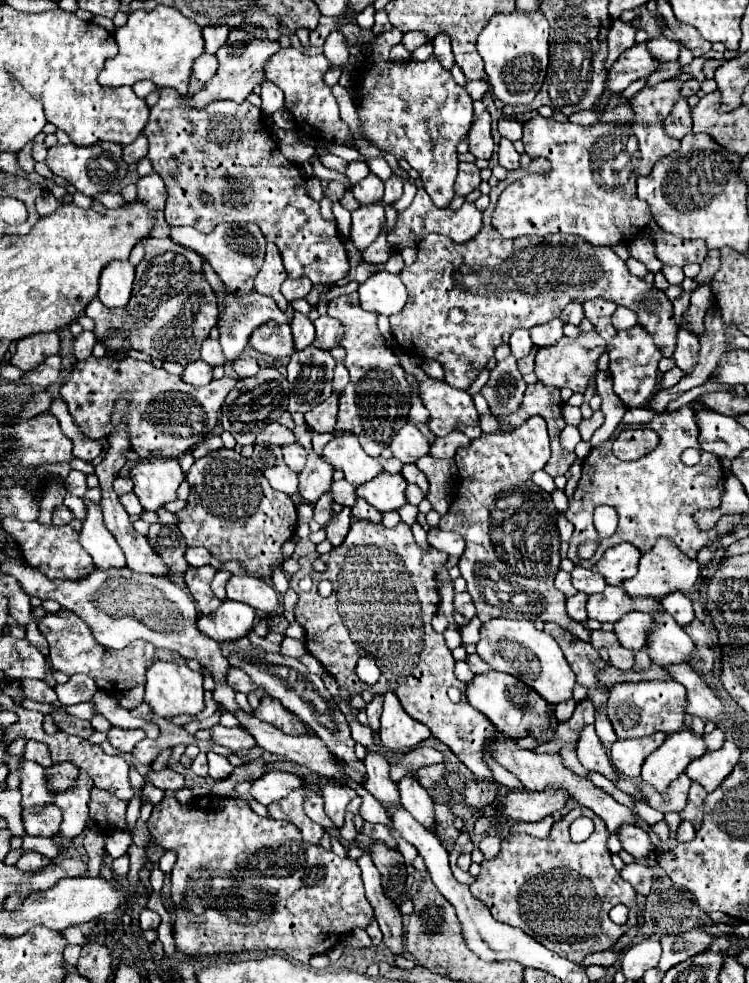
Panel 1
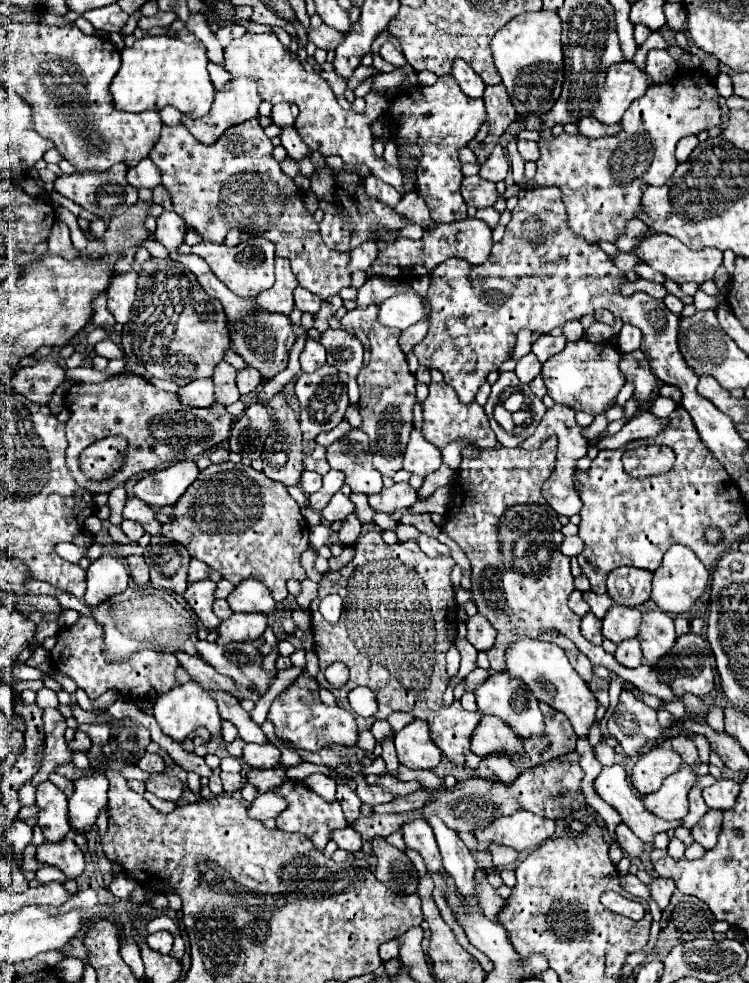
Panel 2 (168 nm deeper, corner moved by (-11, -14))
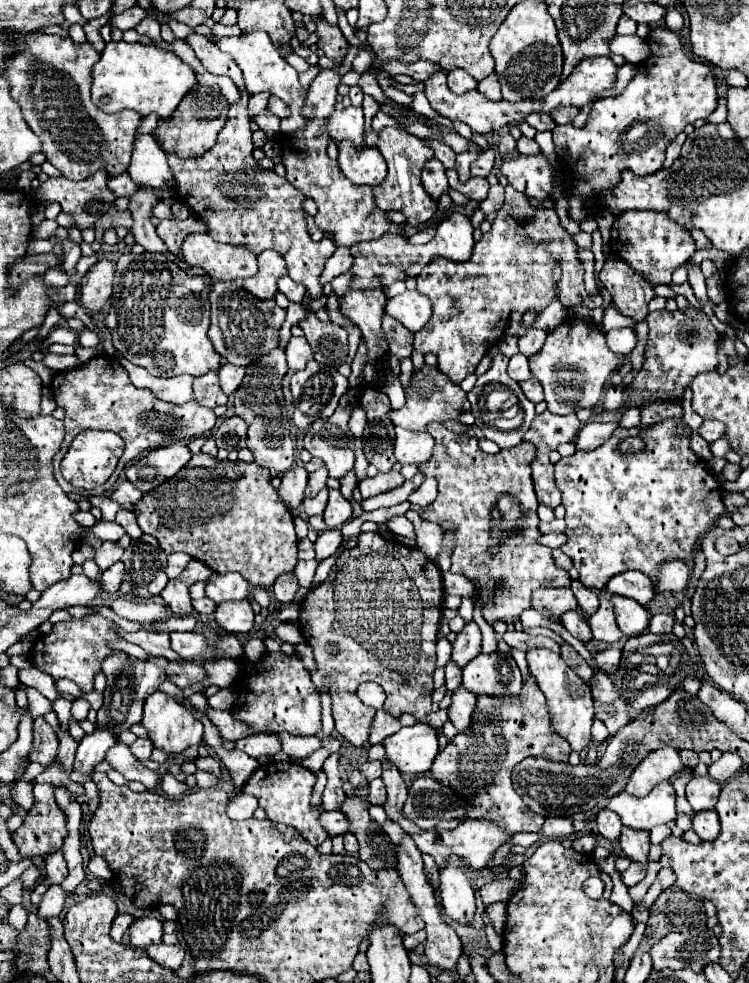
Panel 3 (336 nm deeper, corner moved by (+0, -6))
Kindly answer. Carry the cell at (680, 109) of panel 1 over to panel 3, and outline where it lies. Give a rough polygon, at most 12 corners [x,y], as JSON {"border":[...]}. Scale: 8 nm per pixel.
{"border":[[681,134],[669,144],[665,168],[679,158],[685,134]]}

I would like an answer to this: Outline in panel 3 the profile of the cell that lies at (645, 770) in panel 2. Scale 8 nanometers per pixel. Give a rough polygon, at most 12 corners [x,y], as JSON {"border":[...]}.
{"border":[[655,750],[625,790],[639,798],[685,770],[677,750]]}

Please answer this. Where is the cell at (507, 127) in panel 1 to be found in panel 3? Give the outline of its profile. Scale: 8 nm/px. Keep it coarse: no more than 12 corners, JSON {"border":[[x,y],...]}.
{"border":[[521,138],[517,142],[519,154],[541,154],[535,140]]}

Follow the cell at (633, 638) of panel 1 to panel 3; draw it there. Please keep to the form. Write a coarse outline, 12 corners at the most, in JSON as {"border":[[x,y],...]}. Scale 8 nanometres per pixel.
{"border":[[621,648],[599,650],[593,660],[603,672],[615,674]]}

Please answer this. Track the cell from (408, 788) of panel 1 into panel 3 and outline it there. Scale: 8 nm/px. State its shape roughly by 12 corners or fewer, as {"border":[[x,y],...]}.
{"border":[[459,858],[441,870],[441,904],[451,920],[473,924],[475,892]]}

